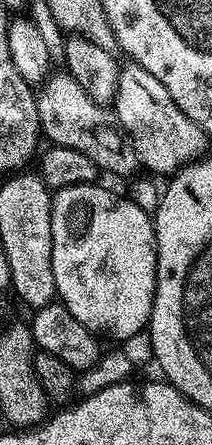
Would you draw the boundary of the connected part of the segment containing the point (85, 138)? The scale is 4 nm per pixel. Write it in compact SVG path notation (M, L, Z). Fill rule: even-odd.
M67 71L60 72L47 76L35 93L42 134L50 137L53 145L83 151L83 155L87 155L87 159L91 159L102 174L114 173L124 179L132 178L139 169L137 153L125 136L125 130L118 125L116 116L110 110L108 113L105 110L108 108L102 102L83 91L83 87L79 87L79 83L75 83Z

